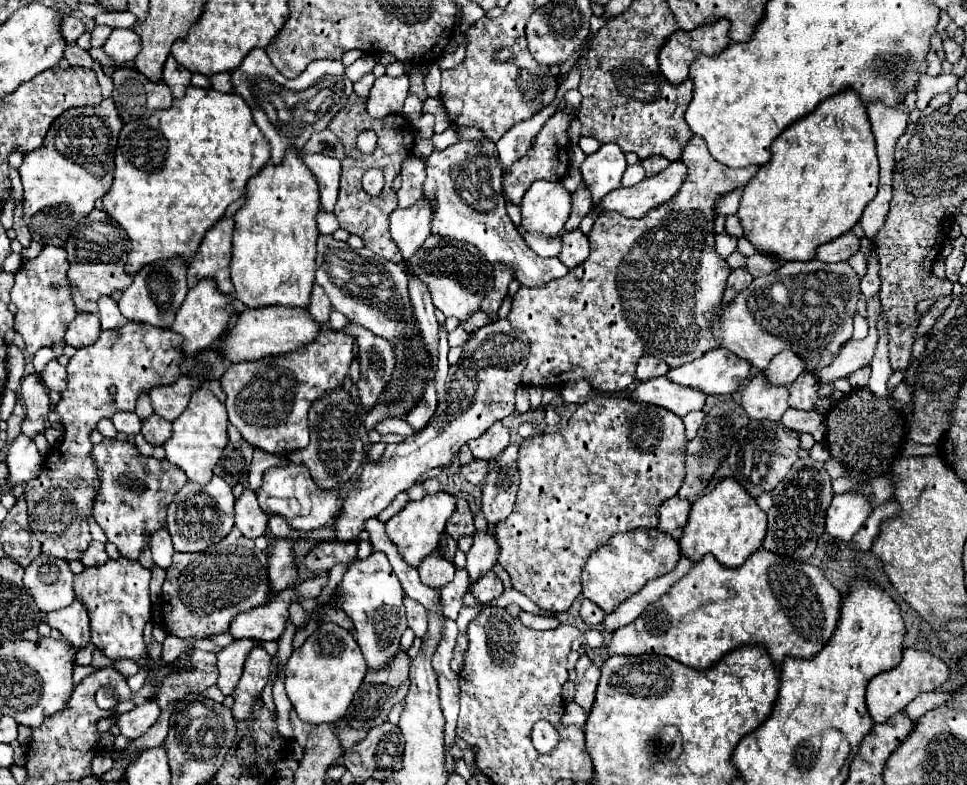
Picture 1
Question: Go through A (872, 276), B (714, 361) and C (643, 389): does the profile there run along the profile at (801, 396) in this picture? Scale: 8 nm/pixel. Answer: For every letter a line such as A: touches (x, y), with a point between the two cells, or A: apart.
A: apart
B: apart
C: apart

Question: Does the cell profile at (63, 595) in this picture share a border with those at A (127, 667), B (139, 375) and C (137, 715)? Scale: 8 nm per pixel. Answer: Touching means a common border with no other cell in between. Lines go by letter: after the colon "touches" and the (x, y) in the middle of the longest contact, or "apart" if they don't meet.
A: apart
B: touches (55, 556)
C: apart

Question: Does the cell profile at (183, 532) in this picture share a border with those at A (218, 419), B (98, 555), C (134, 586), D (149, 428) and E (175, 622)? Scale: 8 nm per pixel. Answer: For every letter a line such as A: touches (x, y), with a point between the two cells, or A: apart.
A: touches (200, 483)
B: apart
C: apart
D: apart
E: touches (206, 549)

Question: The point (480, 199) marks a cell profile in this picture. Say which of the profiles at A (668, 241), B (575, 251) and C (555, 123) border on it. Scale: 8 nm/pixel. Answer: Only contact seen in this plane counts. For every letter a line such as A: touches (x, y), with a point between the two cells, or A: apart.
A: touches (544, 284)
B: touches (562, 263)
C: touches (502, 188)

